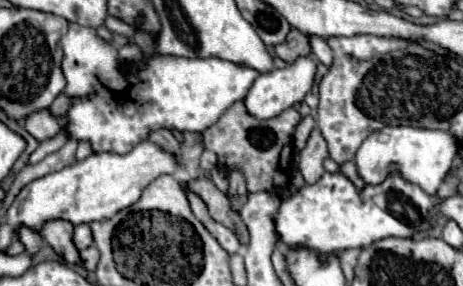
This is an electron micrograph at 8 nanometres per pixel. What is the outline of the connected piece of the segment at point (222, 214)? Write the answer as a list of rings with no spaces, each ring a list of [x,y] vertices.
[[[202,177],[202,179],[196,179],[196,181],[190,181],[186,183],[188,189],[192,189],[194,193],[198,193],[206,205],[208,205],[208,211],[210,211],[210,217],[218,223],[222,223],[224,227],[228,227],[230,231],[236,233],[238,241],[242,245],[248,245],[250,241],[250,233],[248,233],[248,227],[242,223],[242,217],[238,215],[238,211],[232,209],[230,205],[230,199],[226,195],[222,195],[212,183],[210,179]]]

